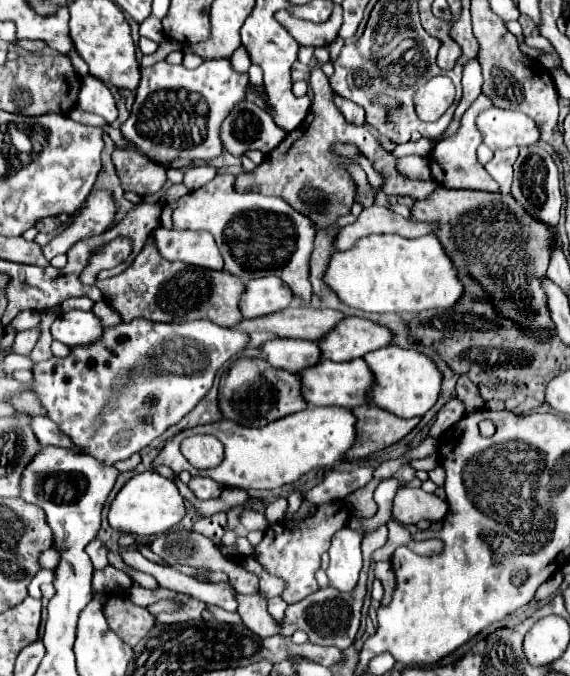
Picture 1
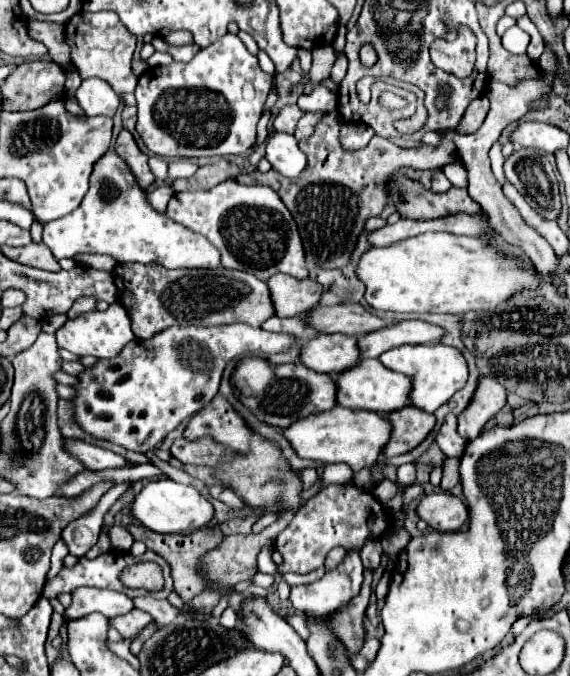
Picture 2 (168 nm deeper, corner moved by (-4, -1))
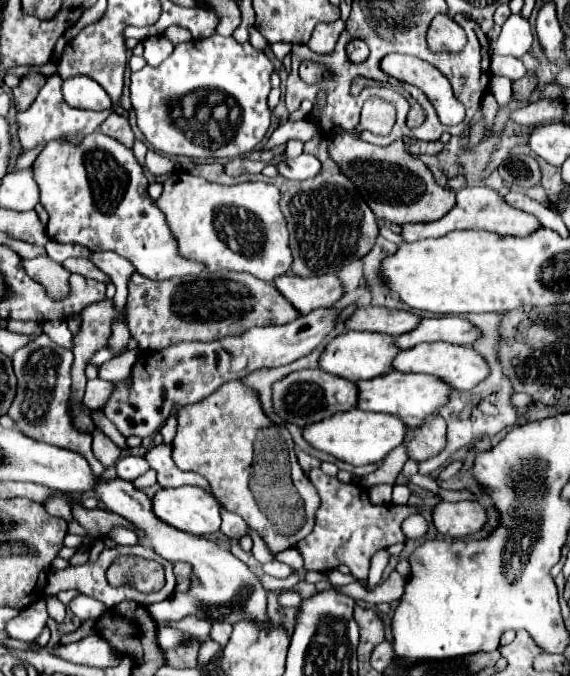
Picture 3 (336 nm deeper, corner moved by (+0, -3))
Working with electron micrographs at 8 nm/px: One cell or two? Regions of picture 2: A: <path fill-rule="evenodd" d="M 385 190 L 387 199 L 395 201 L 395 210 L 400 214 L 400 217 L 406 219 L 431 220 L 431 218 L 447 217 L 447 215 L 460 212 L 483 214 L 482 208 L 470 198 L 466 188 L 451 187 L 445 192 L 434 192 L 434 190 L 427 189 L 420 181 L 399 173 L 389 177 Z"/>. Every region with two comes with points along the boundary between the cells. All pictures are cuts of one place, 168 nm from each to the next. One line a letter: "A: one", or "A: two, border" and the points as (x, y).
A: one

